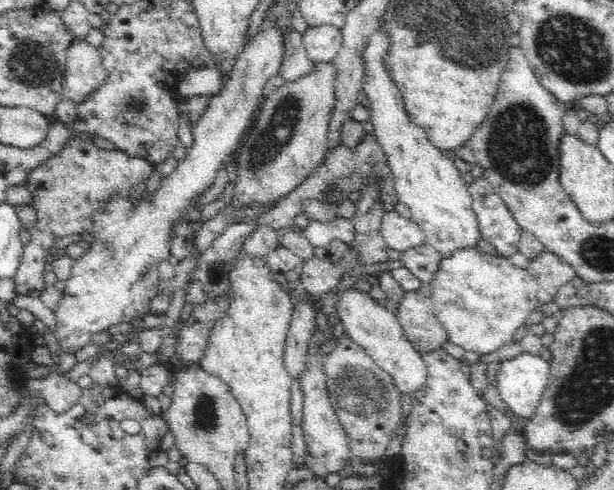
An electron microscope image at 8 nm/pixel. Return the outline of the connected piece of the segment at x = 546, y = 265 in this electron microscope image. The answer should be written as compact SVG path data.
M546 247L529 259L527 270L538 282L538 299L542 304L550 302L558 287L576 276L576 270L568 261Z

